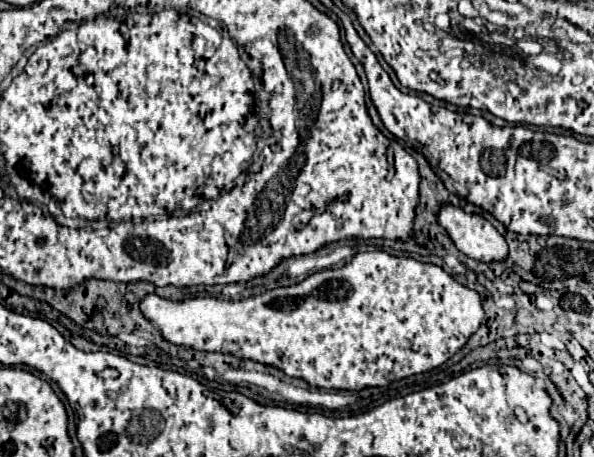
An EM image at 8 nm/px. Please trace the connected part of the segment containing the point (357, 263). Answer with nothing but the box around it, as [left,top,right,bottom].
[141,251,485,392]

